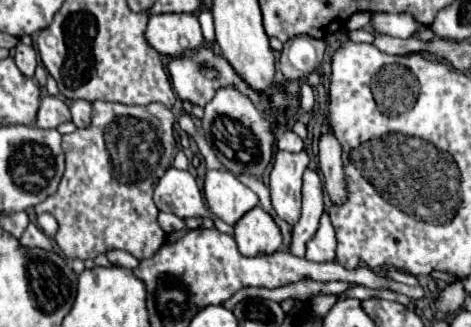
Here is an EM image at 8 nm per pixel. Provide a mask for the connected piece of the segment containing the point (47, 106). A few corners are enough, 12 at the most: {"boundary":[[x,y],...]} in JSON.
{"boundary":[[44,96],[36,114],[38,128],[70,122],[68,104]]}

